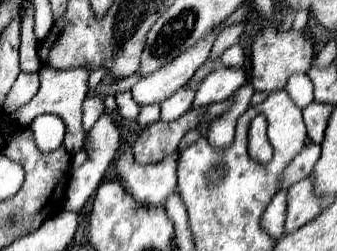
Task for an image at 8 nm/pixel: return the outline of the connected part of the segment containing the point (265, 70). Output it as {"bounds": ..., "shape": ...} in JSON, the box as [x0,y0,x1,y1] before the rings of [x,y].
{"bounds":[250,26,314,92],"shape":[[[266,26],[252,34],[252,54],[250,54],[250,84],[254,90],[262,92],[276,92],[286,86],[286,80],[292,74],[306,74],[314,60],[312,42],[302,32],[278,32],[274,26]]]}

